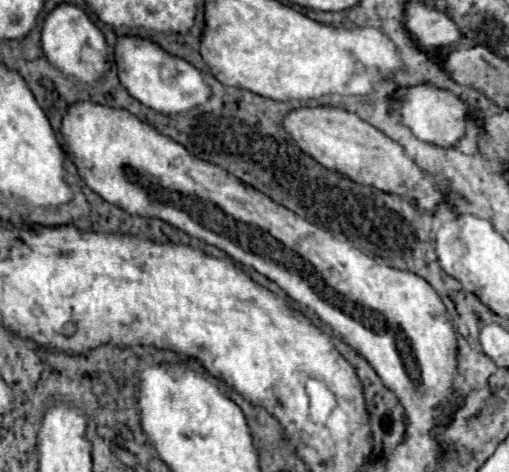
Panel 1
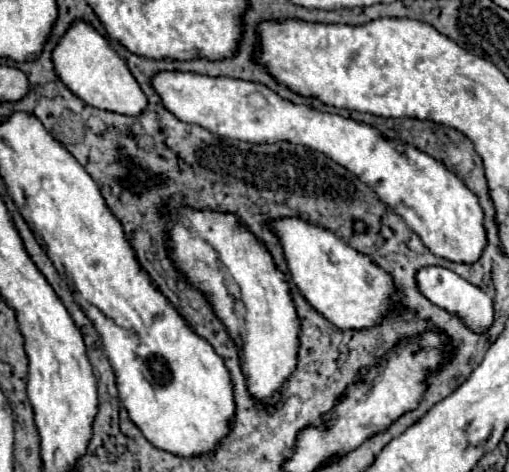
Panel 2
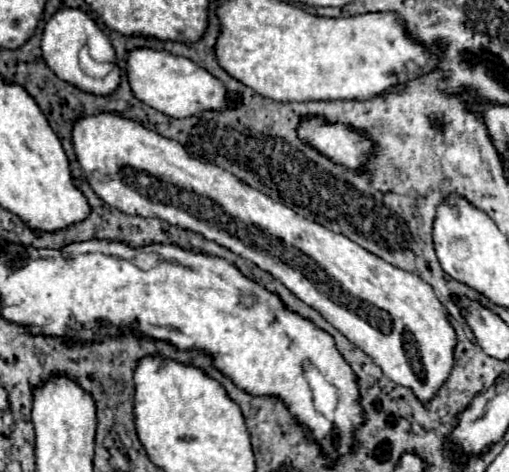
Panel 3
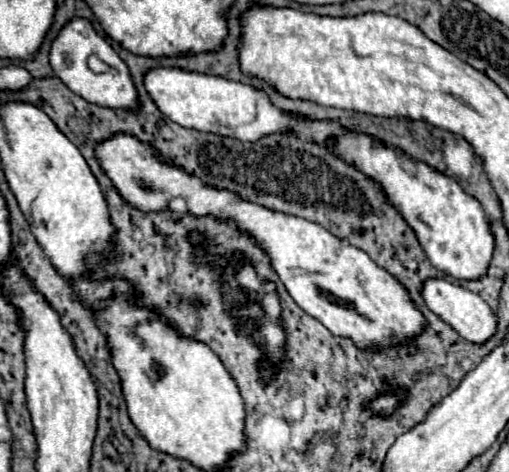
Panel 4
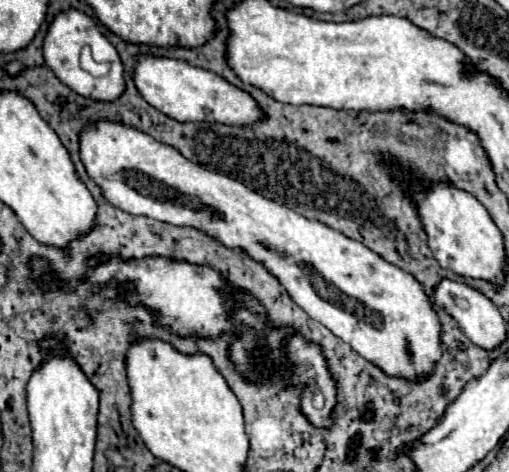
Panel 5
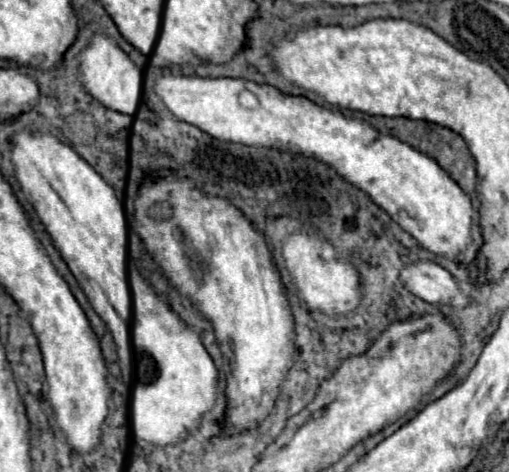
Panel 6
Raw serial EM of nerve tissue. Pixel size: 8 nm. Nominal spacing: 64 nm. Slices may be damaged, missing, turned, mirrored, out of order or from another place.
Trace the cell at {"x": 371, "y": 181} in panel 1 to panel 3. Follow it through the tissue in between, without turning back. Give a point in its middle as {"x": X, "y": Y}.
{"x": 351, "y": 150}

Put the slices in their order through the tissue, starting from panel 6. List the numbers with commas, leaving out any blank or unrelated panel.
6, 2, 4, 5, 3, 1

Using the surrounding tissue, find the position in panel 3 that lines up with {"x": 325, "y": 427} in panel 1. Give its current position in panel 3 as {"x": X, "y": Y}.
{"x": 328, "y": 420}

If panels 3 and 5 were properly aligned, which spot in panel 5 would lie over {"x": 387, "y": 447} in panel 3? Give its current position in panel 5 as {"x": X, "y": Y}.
{"x": 382, "y": 451}

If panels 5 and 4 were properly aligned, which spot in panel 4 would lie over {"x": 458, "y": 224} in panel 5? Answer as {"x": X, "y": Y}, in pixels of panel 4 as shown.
{"x": 457, "y": 230}

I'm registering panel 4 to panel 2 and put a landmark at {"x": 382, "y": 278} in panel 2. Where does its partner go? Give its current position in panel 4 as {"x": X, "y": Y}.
{"x": 375, "y": 280}

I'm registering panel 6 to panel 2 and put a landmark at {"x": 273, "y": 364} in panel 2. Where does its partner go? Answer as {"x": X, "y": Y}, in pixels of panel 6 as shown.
{"x": 263, "y": 363}

